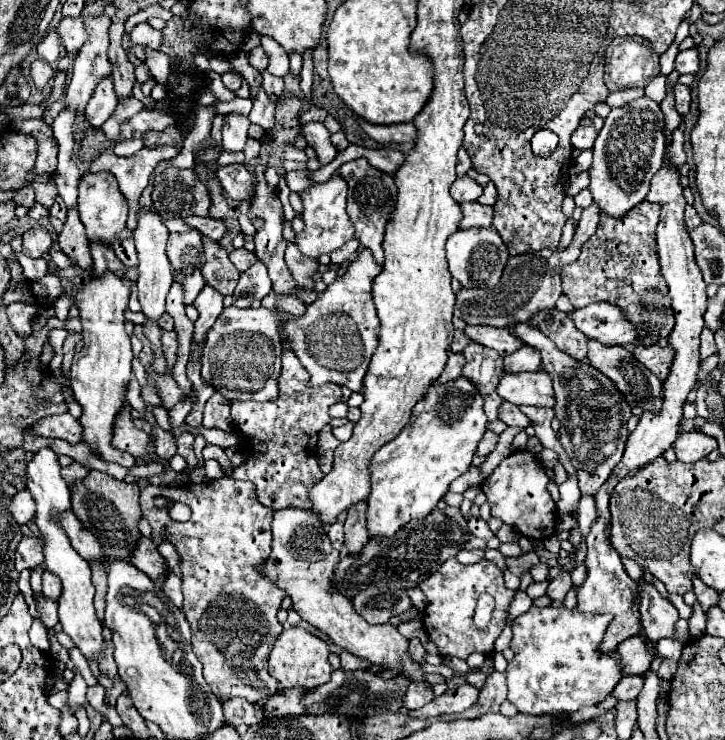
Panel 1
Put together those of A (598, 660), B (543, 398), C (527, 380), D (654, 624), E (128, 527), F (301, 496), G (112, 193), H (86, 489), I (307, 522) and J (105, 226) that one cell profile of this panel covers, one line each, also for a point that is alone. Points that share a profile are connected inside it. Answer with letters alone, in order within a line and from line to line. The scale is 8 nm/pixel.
A
B C
D
E H
F
G J
I

